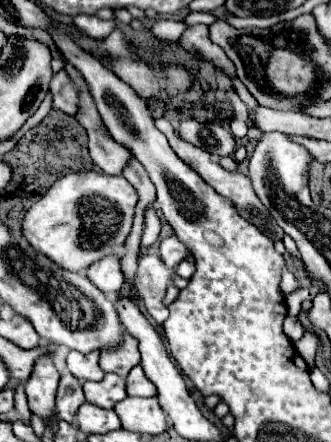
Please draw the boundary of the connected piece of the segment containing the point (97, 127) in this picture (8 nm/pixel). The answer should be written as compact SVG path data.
M66 64L66 72L68 76L72 76L74 84L80 88L80 116L76 118L88 132L88 148L90 148L92 162L100 166L106 174L122 174L124 160L128 160L128 150L110 138L92 102L88 84L82 80L76 68L72 68L72 64Z

